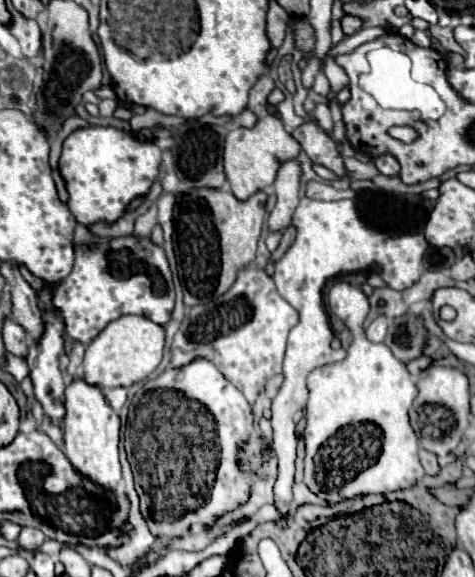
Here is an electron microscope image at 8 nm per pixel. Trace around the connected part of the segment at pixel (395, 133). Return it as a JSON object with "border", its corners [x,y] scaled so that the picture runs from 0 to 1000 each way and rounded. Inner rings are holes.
{"border":[[[827,218],[817,231],[832,241],[848,244],[848,248],[865,248],[878,241],[878,227],[863,218]]]}

